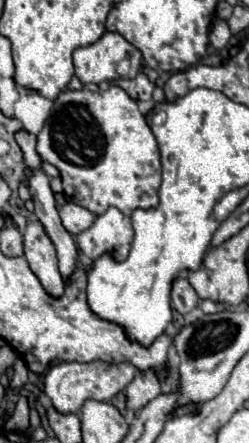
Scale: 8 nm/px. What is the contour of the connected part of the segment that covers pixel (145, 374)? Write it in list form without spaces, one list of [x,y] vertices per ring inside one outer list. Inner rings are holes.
[[[146,369],[146,371],[140,371],[134,381],[124,389],[128,401],[128,409],[132,411],[138,411],[142,409],[146,403],[150,403],[154,397],[158,397],[162,391],[160,391],[160,379],[158,375],[154,373],[154,369]]]

